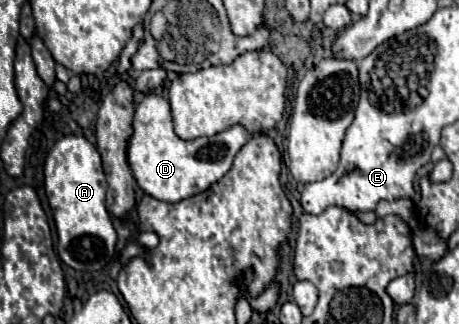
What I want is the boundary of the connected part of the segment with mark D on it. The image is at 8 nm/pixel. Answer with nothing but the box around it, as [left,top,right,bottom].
[127,93,251,201]

